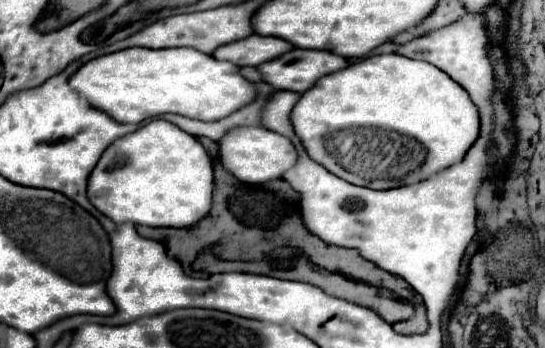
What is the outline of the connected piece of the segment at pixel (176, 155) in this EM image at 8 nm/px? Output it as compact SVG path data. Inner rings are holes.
M154 119L150 123L146 123L144 127L140 127L138 131L134 131L132 135L126 135L122 139L116 139L100 157L100 161L96 163L96 167L92 169L90 173L90 179L88 179L88 199L90 203L100 211L104 213L106 217L110 217L114 223L136 223L136 225L148 225L148 227L192 227L196 225L200 219L204 219L210 211L210 205L212 205L212 189L214 189L214 171L212 171L212 163L210 163L210 157L206 153L206 149L188 133L184 133L182 129L178 129L176 125L164 121L164 119Z

